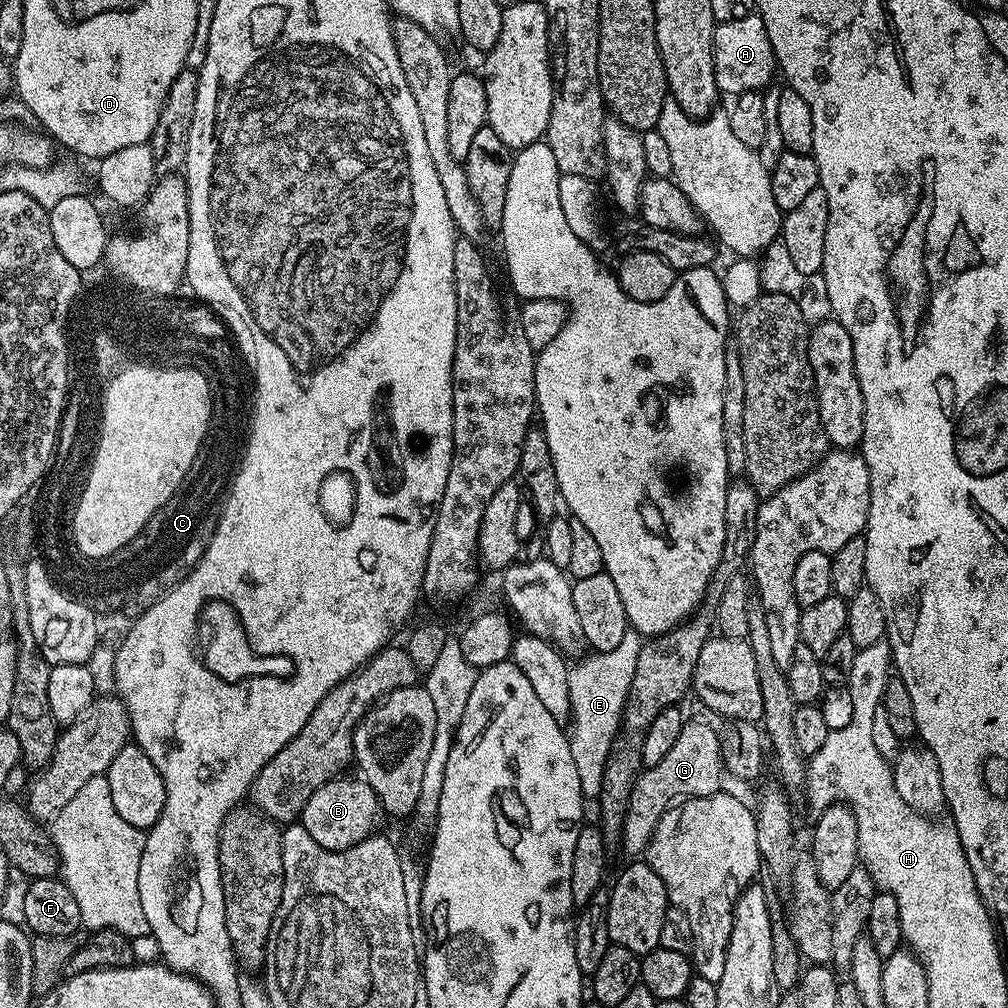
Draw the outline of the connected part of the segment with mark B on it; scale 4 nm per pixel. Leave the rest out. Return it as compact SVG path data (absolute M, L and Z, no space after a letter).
M337 778L328 780L314 794L310 794L310 802L302 810L298 823L326 850L345 852L358 842L362 842L367 836L373 835L380 824L382 809L380 800L374 794L374 790L363 779L344 780Z

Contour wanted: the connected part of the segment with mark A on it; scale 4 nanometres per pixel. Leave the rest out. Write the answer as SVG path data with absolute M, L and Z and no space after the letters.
M758 14L717 24L714 30L714 78L725 97L735 98L743 92L767 89L773 83L772 75L775 77L777 72L776 55Z

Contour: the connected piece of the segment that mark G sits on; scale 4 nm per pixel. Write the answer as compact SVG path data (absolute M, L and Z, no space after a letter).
M689 719L682 726L682 734L678 734L674 746L662 757L662 762L644 768L639 778L634 782L634 790L626 806L624 831L622 833L622 848L632 855L632 858L645 851L652 832L658 826L662 814L673 804L687 800L693 796L712 796L721 791L721 780L725 775L724 759L720 745L722 736L708 724L700 720Z

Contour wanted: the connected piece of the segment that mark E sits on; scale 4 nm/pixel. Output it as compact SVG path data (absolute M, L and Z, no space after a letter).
M629 630L623 636L622 643L614 646L614 650L592 652L576 662L581 664L573 663L569 667L568 682L572 714L566 735L570 754L574 758L574 766L578 770L578 782L582 782L585 797L599 797L602 790L606 762L616 744L616 737L622 731L626 698L630 690L630 682L634 678L634 666L638 666L638 654L644 643L639 632Z

